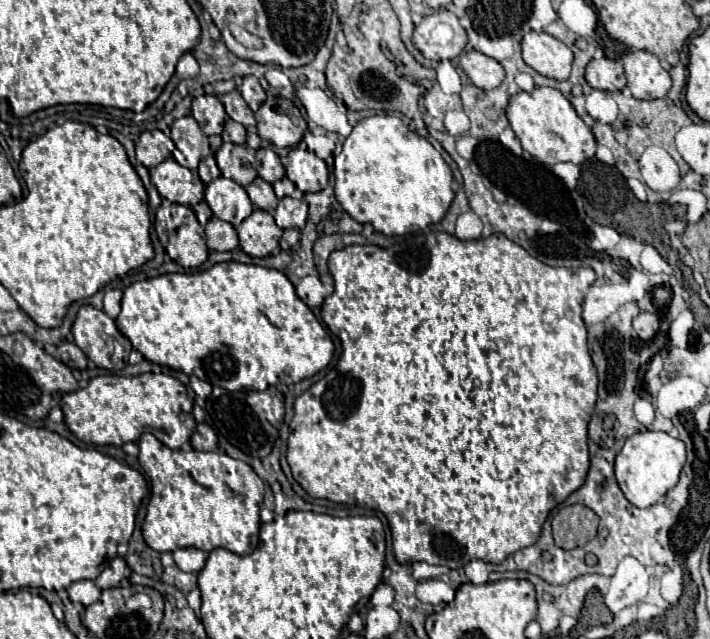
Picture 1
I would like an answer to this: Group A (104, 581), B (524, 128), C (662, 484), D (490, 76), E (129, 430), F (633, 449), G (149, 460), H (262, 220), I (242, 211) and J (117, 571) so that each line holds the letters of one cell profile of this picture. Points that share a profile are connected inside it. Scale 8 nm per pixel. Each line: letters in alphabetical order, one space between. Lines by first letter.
A J
B
C F
D
E
G
H
I

